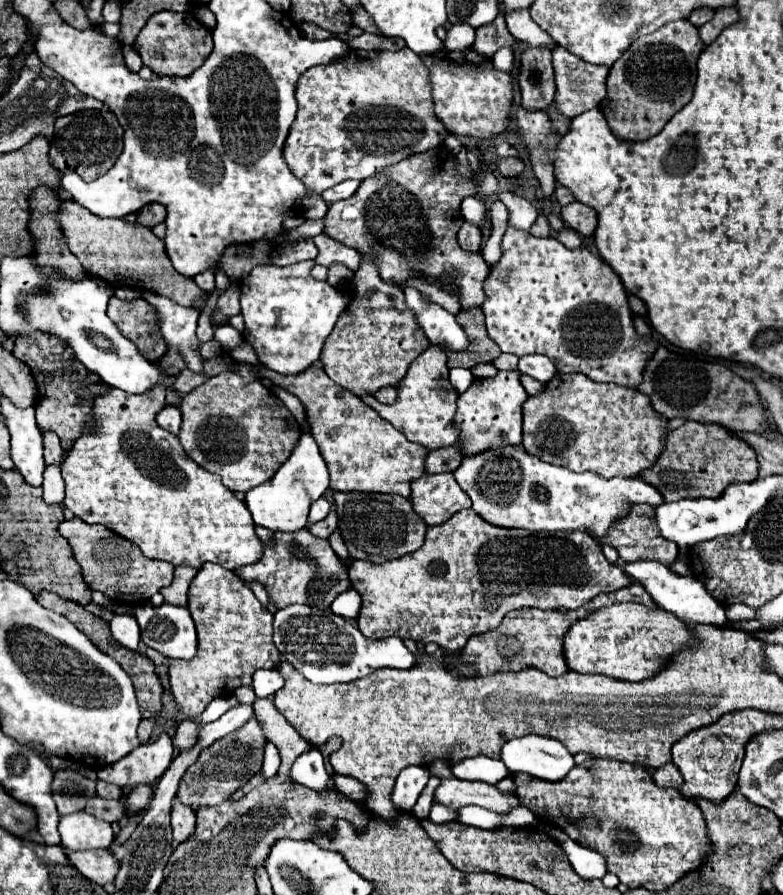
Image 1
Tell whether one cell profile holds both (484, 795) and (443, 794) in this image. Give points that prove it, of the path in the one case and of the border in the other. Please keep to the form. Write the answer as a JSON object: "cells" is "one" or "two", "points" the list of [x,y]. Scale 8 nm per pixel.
{"cells":"one","points":[[465,797]]}

